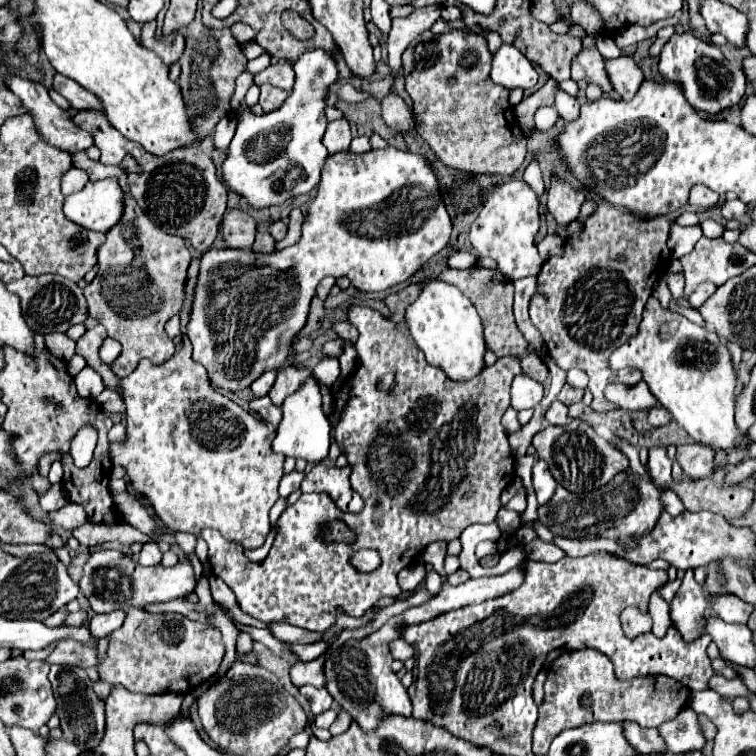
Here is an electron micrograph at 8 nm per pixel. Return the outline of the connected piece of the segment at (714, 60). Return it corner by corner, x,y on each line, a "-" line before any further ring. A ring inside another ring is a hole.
676,34
660,52
660,74
668,82
678,82
682,86
684,98
692,104
694,110
708,116
716,116
722,110
728,110
744,98
746,76
740,66
734,66
734,76
718,46
708,46
706,42
694,38
692,34

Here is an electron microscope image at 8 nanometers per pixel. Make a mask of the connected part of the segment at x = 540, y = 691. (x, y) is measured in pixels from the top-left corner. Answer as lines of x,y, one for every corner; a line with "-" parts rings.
542,669
540,672
540,676
536,676
534,684
533,684
533,699
537,705
541,704
544,699
544,682
546,680
546,672
545,669

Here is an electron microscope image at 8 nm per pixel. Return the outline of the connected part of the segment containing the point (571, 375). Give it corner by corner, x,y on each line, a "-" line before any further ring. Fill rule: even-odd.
572,368
572,370
568,372
568,380
566,380
566,382
572,384
574,388
586,388
586,384
588,384
588,374
586,374
584,370

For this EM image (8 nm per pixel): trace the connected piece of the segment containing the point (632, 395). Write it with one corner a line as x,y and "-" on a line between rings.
640,382
636,386
610,384
606,388
606,398
624,410
650,410
652,406
658,404
658,400
648,390
648,384
644,384
644,382

